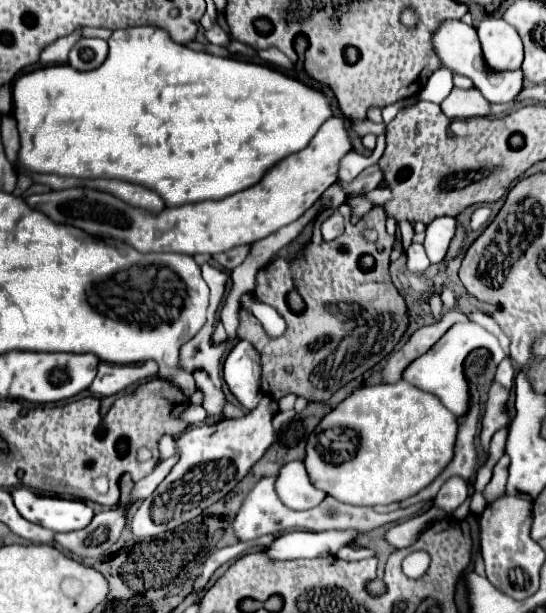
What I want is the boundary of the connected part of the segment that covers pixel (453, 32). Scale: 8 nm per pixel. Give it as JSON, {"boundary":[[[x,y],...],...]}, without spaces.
{"boundary":[[[444,21],[434,35],[434,47],[436,47],[436,53],[440,55],[442,67],[440,67],[440,71],[434,71],[432,77],[428,79],[428,83],[424,85],[424,89],[432,89],[432,103],[442,103],[446,99],[446,95],[450,95],[454,73],[470,77],[474,87],[480,89],[480,93],[490,103],[508,103],[508,101],[516,99],[518,93],[522,91],[522,71],[520,69],[516,69],[516,71],[492,71],[486,65],[484,55],[482,55],[482,47],[478,41],[478,33],[472,25],[466,25],[462,21]]]}

